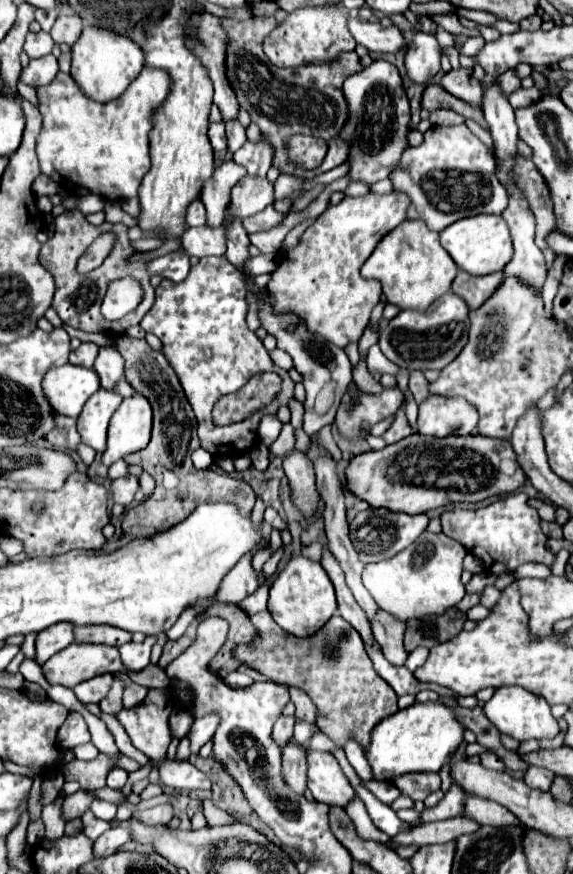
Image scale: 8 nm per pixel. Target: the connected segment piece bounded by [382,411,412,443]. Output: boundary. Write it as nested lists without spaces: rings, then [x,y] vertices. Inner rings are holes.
[[[400,411],[400,413],[396,415],[392,427],[382,435],[382,439],[384,439],[386,443],[396,443],[396,441],[400,441],[400,439],[404,439],[404,437],[408,437],[408,435],[412,435],[412,427],[406,423],[404,411]]]

